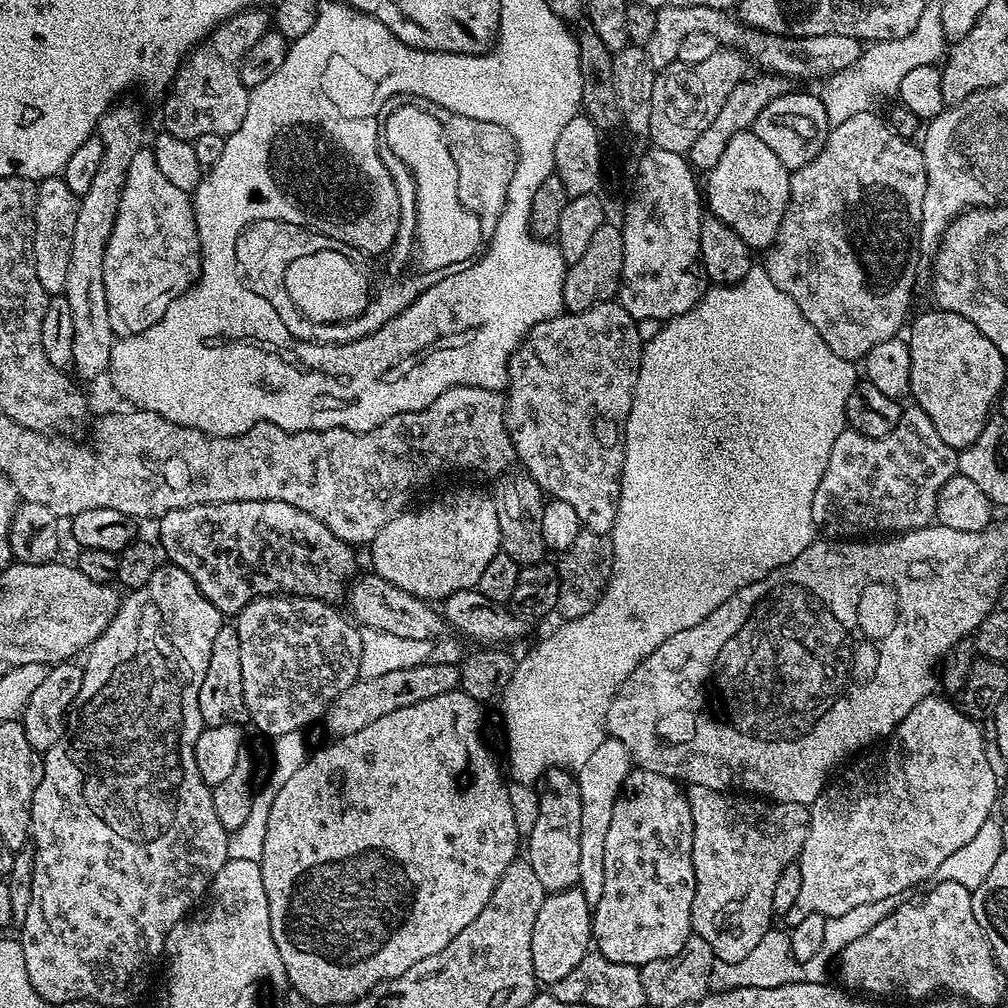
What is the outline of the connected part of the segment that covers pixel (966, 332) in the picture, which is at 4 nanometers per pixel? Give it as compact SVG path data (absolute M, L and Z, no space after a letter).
M931 311L922 313L916 321L913 319L912 333L906 336L910 350L910 396L916 399L913 400L915 407L921 408L930 422L934 422L934 430L938 430L946 446L967 450L978 434L982 434L984 424L1004 388L1006 357L998 350L998 346L994 346L994 342L990 342L990 338L986 338L986 334L982 334L982 330L978 330L978 326L974 326L974 322L953 312Z

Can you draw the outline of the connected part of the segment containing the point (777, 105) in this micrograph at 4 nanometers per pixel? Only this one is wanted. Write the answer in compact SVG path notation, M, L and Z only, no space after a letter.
M789 90L771 100L760 111L754 125L754 131L758 138L762 138L762 142L766 142L766 146L770 146L770 150L774 150L774 154L778 154L778 162L782 162L789 170L795 170L809 164L824 149L824 143L828 141L830 127L827 122L826 110L823 109L819 95L812 93L811 96L808 92Z

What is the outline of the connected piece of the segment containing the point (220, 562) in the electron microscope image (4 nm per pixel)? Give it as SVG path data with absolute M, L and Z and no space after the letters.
M251 500L250 502L222 502L221 504L199 504L189 508L179 508L170 510L166 515L159 517L160 540L159 547L163 555L168 556L175 567L186 570L190 578L200 588L200 593L210 601L225 617L235 617L242 609L251 602L258 599L259 596L302 596L309 600L331 601L331 596L336 596L340 591L345 591L346 585L353 579L352 571L356 568L356 556L353 545L347 544L342 538L338 538L329 528L327 528L318 518L290 506L286 502L274 502L273 500Z

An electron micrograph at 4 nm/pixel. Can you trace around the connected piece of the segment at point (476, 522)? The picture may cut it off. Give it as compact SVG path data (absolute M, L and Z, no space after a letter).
M464 488L454 493L449 500L426 505L420 513L412 511L405 510L395 516L372 539L370 551L372 564L376 567L373 568L375 575L429 602L443 602L455 591L475 589L482 578L482 570L486 570L490 558L494 558L494 554L500 551L500 527L495 499L476 488Z

